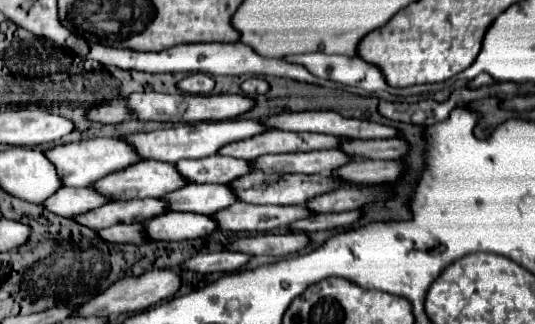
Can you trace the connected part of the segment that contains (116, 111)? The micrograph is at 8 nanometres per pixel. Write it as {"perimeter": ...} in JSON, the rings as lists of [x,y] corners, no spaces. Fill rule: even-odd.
{"perimeter":[[[98,106],[98,108],[92,108],[88,114],[86,114],[88,120],[92,122],[100,122],[100,124],[120,124],[128,118],[132,118],[130,110],[126,106]]]}

